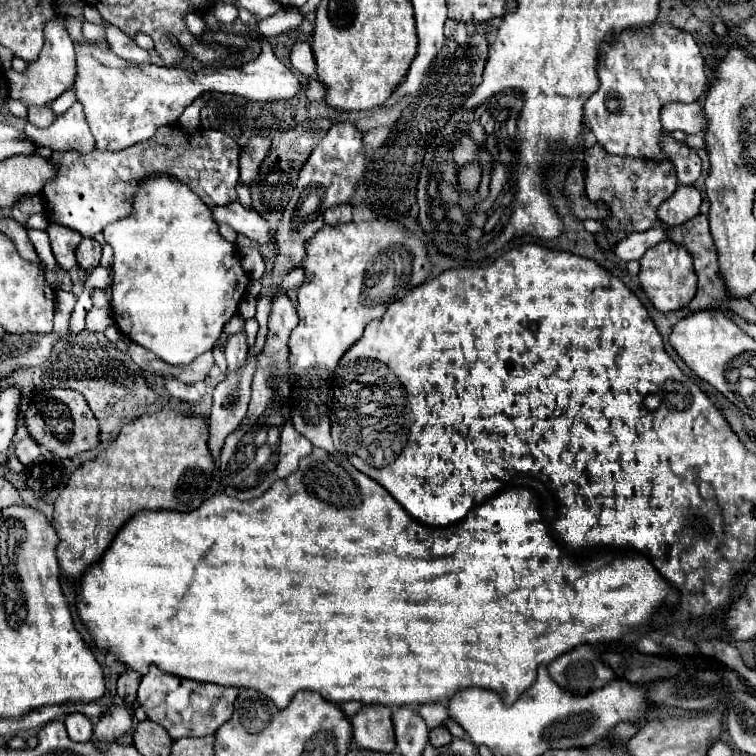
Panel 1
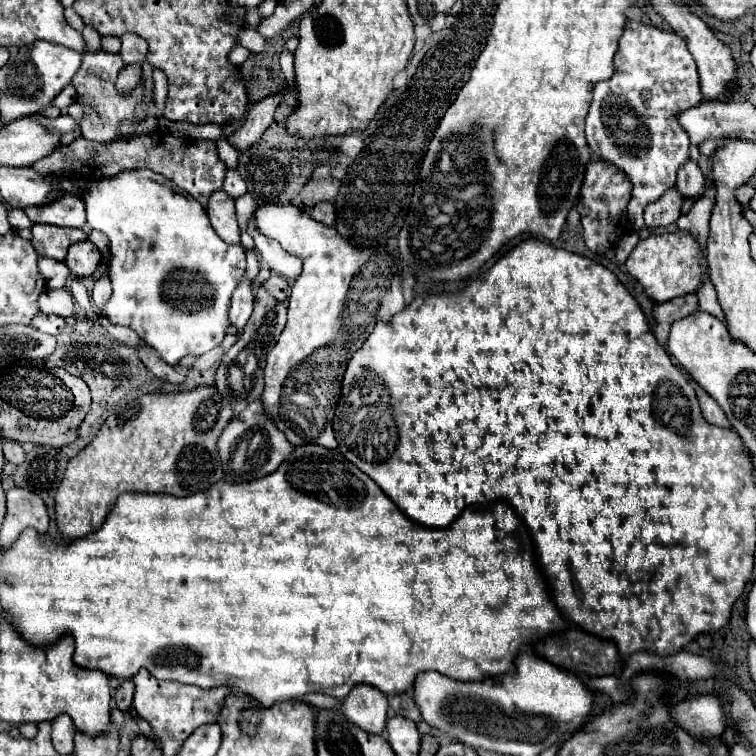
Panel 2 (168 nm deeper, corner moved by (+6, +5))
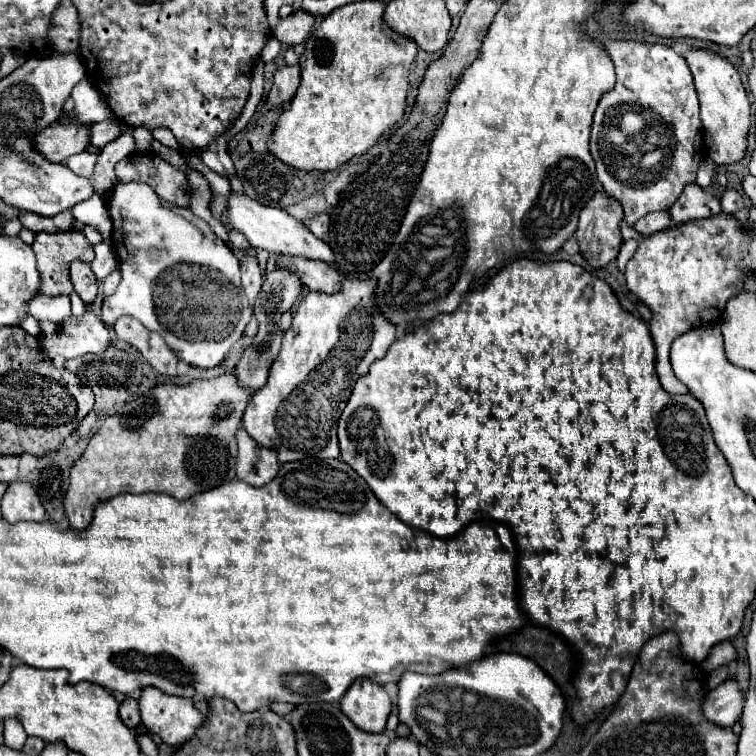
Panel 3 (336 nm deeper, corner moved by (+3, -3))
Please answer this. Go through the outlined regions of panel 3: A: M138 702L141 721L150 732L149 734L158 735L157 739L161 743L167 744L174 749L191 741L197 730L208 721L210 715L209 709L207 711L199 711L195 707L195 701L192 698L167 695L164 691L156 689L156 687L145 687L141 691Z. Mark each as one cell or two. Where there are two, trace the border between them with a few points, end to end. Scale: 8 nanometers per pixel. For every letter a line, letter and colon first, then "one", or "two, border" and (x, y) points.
A: one

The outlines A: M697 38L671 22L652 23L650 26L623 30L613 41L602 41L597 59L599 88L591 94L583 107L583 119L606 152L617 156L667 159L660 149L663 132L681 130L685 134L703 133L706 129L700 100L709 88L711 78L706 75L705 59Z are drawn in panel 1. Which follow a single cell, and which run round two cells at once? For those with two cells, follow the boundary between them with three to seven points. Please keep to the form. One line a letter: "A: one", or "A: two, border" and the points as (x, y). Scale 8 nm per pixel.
A: two, border (699, 101), (683, 102), (672, 100), (667, 102), (659, 112), (659, 122), (663, 131)

